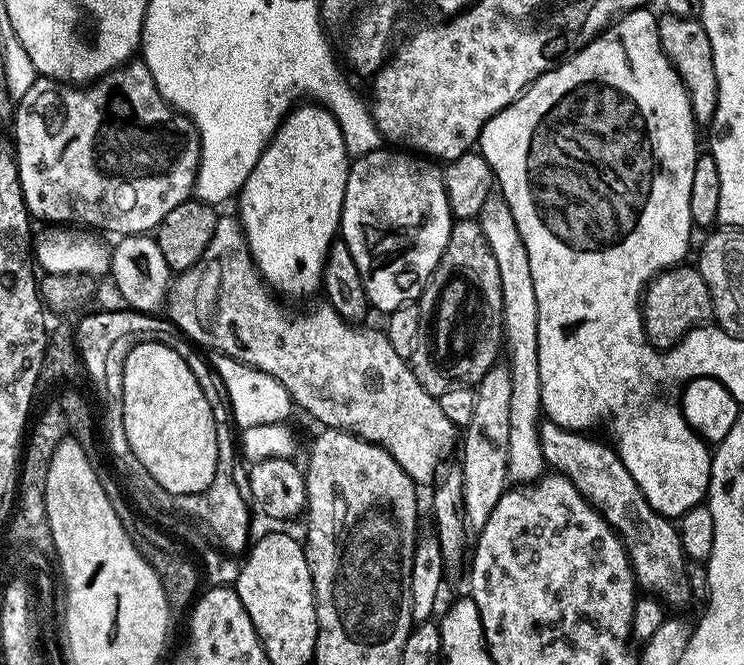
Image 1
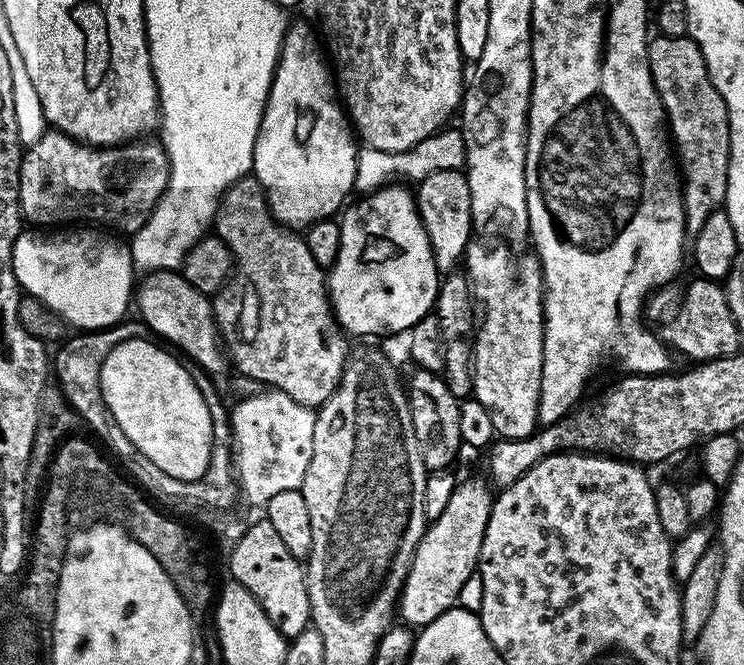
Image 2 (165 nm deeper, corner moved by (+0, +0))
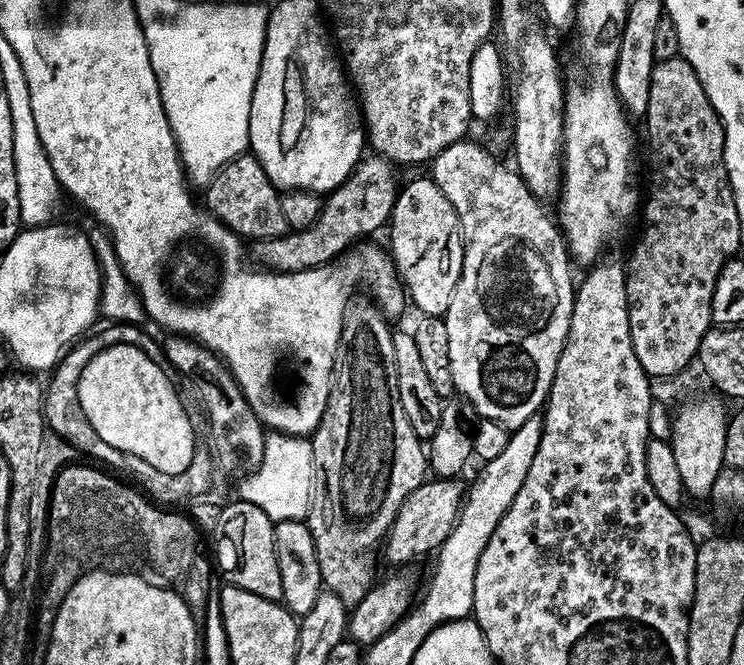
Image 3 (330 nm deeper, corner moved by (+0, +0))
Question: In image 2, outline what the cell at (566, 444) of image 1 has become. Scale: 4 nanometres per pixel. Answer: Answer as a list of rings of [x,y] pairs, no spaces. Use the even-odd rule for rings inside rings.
[[[469,243],[466,253],[466,275],[475,303],[484,304],[484,317],[479,317],[472,349],[471,395],[490,414],[497,433],[506,440],[526,440],[537,431],[538,398],[542,386],[542,346],[544,345],[544,272],[535,255],[512,256],[508,246],[491,248],[491,243]]]

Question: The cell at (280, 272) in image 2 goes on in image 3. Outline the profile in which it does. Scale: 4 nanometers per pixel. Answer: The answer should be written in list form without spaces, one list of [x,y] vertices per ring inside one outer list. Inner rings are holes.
[[[251,154],[235,156],[233,160],[226,162],[226,166],[222,166],[208,183],[206,192],[208,211],[241,238],[249,241],[266,240],[270,236],[282,236],[289,231],[286,214],[282,214],[281,193]]]

